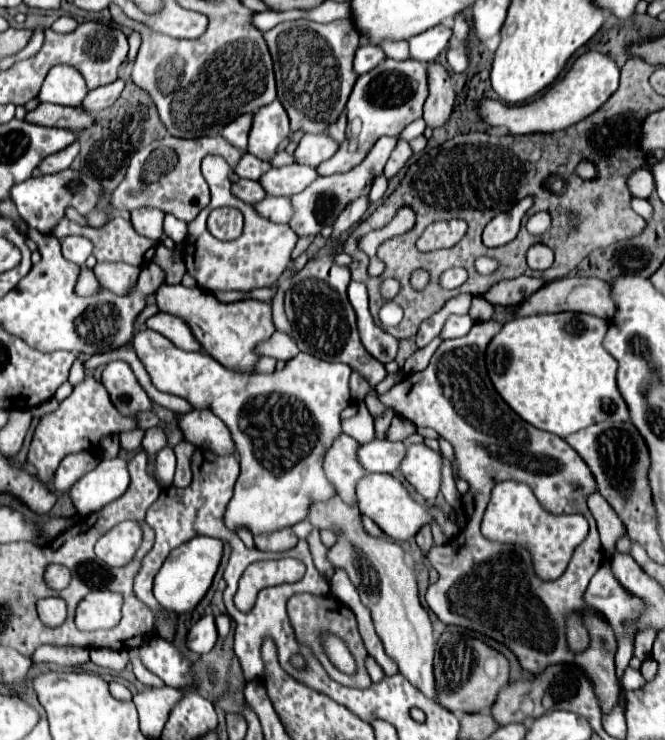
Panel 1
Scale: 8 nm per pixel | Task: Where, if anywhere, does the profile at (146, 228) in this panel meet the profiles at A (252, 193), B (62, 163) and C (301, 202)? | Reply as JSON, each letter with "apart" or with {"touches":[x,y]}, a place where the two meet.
{"A":"apart","B":"apart","C":"apart"}

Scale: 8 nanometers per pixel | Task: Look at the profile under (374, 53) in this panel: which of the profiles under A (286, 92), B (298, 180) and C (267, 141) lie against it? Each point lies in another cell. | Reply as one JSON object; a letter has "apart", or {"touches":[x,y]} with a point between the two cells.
{"A":{"touches":[352,62]},"B":"apart","C":"apart"}

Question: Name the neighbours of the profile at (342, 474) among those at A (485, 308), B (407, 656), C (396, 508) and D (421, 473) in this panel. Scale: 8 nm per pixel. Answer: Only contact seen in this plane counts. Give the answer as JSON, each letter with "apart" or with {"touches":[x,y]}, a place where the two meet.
{"A":"apart","B":{"touches":[346,502]},"C":{"touches":[356,488]},"D":"apart"}

